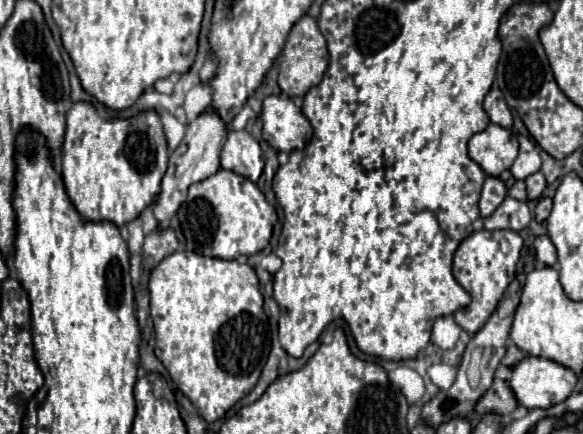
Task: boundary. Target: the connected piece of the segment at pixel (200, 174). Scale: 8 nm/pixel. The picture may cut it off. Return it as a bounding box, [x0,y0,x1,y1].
[151,112,227,230]

